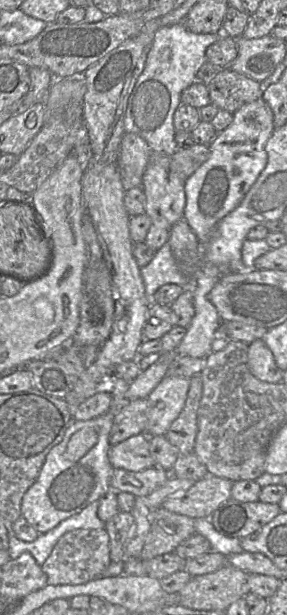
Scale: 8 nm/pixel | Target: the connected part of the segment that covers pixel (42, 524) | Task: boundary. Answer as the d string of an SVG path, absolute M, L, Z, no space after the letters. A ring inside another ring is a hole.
M116 378L112 389L112 404L103 415L85 421L73 421L64 433L62 441L47 454L36 481L25 492L21 501L21 515L39 533L43 534L58 525L61 521L79 513L87 505L98 501L110 488L113 467L108 459L109 432L113 419L120 409L129 402L125 395L128 382ZM85 428L93 428L98 434L97 443L80 459L67 460L64 452L70 438Z

